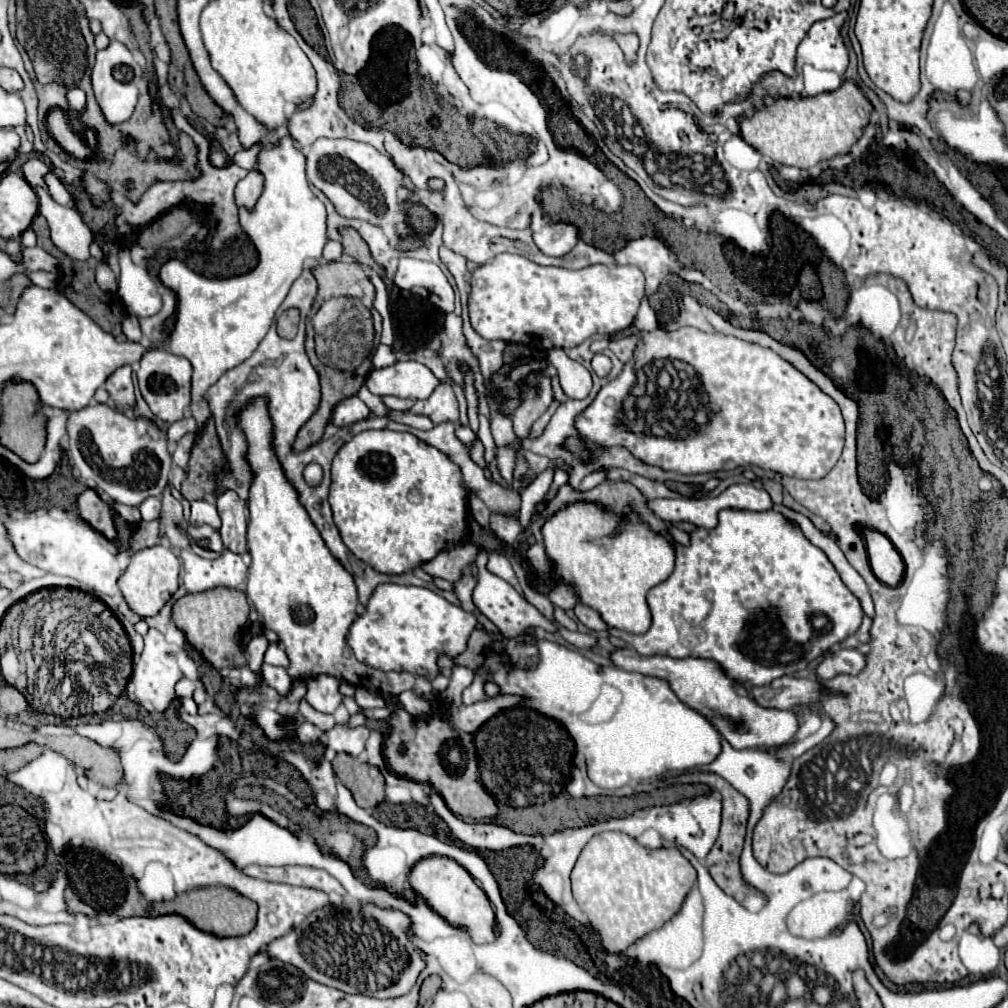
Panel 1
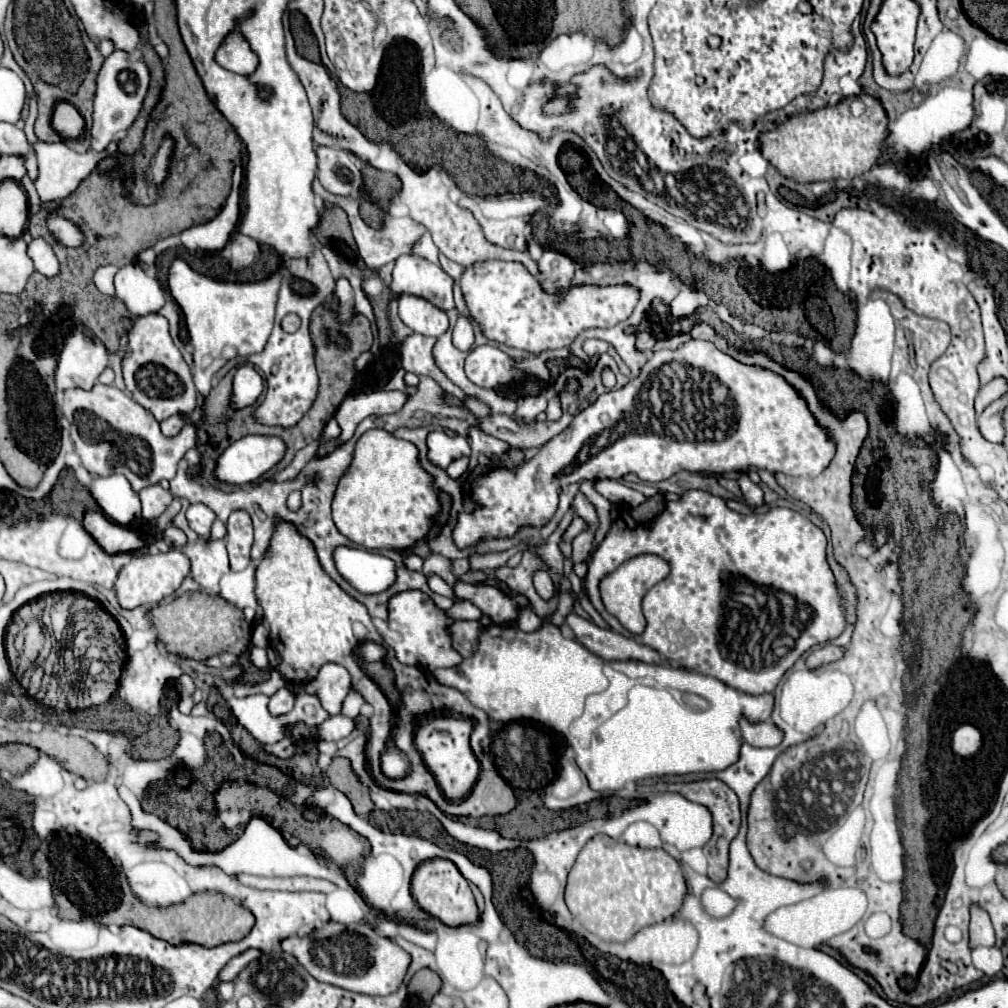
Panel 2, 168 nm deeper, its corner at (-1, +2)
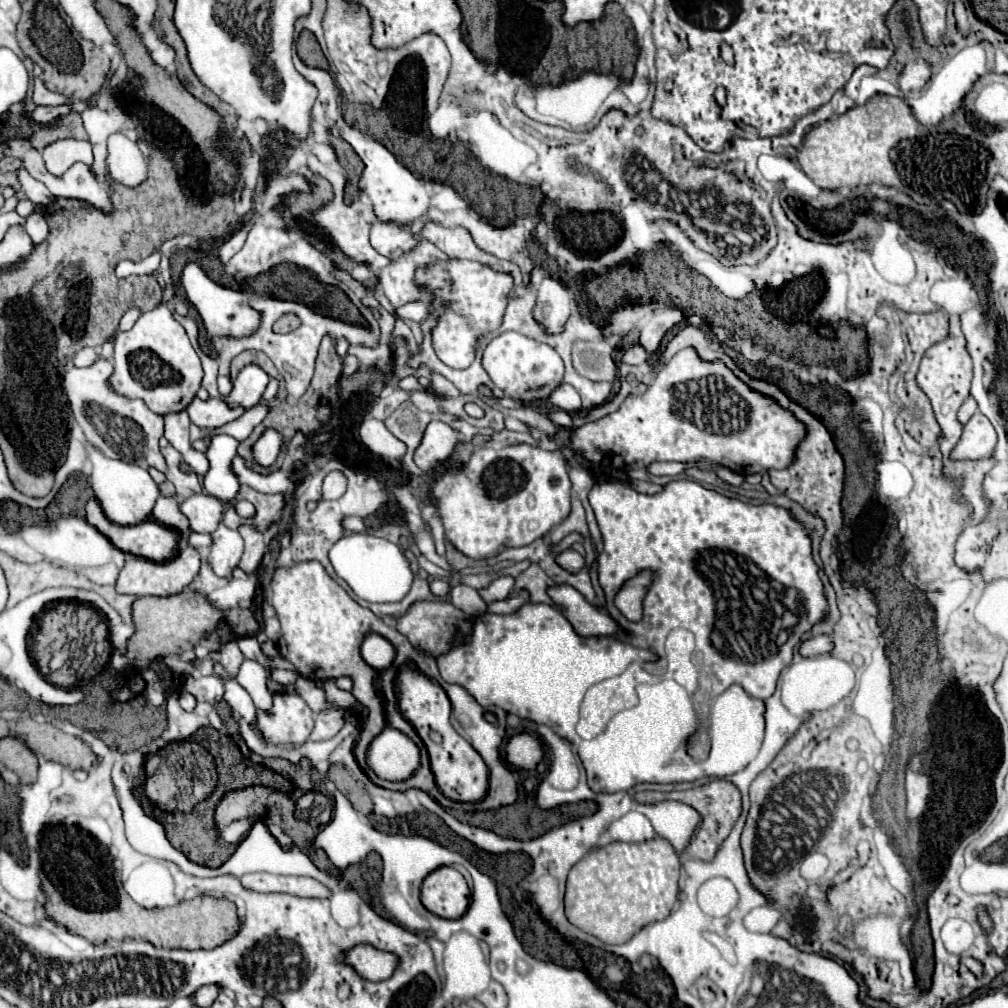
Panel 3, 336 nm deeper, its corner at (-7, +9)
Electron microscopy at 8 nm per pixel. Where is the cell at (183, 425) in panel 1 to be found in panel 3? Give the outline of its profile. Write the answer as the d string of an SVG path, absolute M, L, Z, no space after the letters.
M186 410L166 414L164 416L164 437L174 448L182 450L184 446L188 446L188 426L190 426L190 420L188 420Z

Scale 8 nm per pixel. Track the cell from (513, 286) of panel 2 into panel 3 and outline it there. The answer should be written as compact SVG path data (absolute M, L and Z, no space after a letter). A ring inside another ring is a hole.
M448 260L436 262L430 268L416 270L416 280L420 284L432 284L454 302L434 328L432 344L444 364L452 368L468 368L474 360L476 340L488 330L492 330L492 324L498 324L502 320L502 312L514 296L512 274L496 272L490 266L474 260ZM466 322L470 328L466 328Z

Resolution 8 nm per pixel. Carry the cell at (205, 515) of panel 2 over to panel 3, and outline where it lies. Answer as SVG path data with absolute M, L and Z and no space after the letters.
M194 494L180 504L180 510L188 516L194 532L212 534L222 520L222 504L210 494Z

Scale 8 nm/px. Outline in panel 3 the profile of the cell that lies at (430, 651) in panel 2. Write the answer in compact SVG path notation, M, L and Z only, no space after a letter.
M500 576L500 578L496 578L494 582L490 582L486 588L480 588L478 594L482 596L484 602L490 604L490 602L494 602L494 600L504 598L512 588L514 588L514 578L510 578L510 576Z

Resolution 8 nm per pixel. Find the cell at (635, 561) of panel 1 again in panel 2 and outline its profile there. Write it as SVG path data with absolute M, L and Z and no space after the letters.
M640 555L636 559L626 561L600 583L600 593L602 593L602 601L606 605L606 611L610 615L614 615L630 633L640 635L646 627L646 619L642 615L642 597L646 595L646 591L650 587L654 587L658 581L662 581L668 573L670 573L668 563L656 555Z

